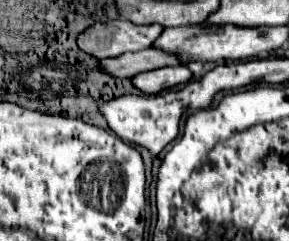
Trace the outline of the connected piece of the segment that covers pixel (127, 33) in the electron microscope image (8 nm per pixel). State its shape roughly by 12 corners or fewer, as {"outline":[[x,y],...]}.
{"outline":[[96,23],[78,37],[94,57],[152,47],[162,25]]}

